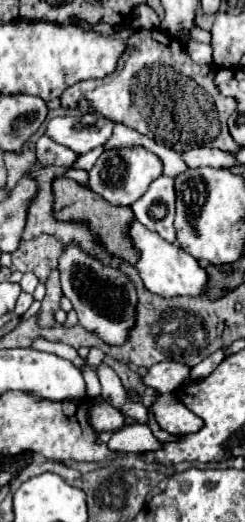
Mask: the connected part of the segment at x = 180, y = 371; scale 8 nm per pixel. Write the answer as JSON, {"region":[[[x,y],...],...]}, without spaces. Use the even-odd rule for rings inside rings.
{"region":[[[157,363],[147,369],[141,381],[145,387],[151,387],[159,393],[171,393],[181,385],[185,377],[189,377],[189,367],[181,363]]]}

